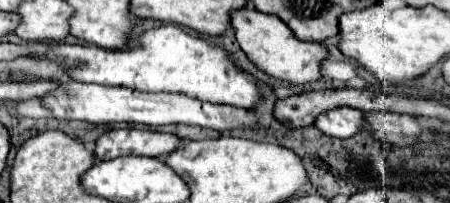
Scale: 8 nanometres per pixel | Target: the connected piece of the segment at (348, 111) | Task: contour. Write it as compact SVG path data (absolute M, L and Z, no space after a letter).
M335 108L335 110L323 112L315 120L315 126L327 136L351 138L357 132L367 128L367 120L365 120L365 112L357 108Z

